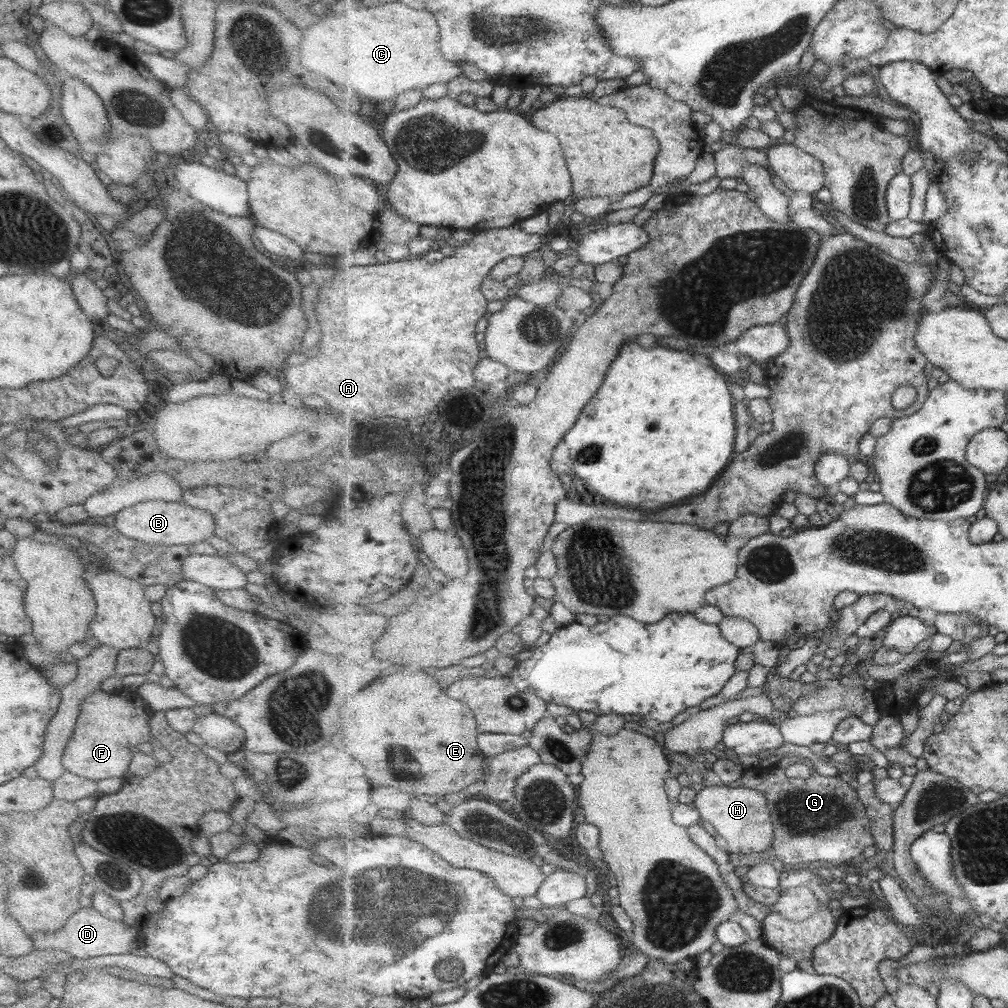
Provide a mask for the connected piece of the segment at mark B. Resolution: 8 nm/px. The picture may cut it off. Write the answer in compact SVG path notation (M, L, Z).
M144 500L122 508L114 514L114 529L126 536L149 545L186 545L192 547L196 543L206 541L214 535L214 518L199 508L189 508L181 502L165 502L162 500Z

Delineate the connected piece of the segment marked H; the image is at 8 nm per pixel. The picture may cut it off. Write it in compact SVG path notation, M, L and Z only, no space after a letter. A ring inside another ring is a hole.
M706 785L698 792L694 803L729 853L759 855L770 851L775 827L768 798L761 791L736 785Z

